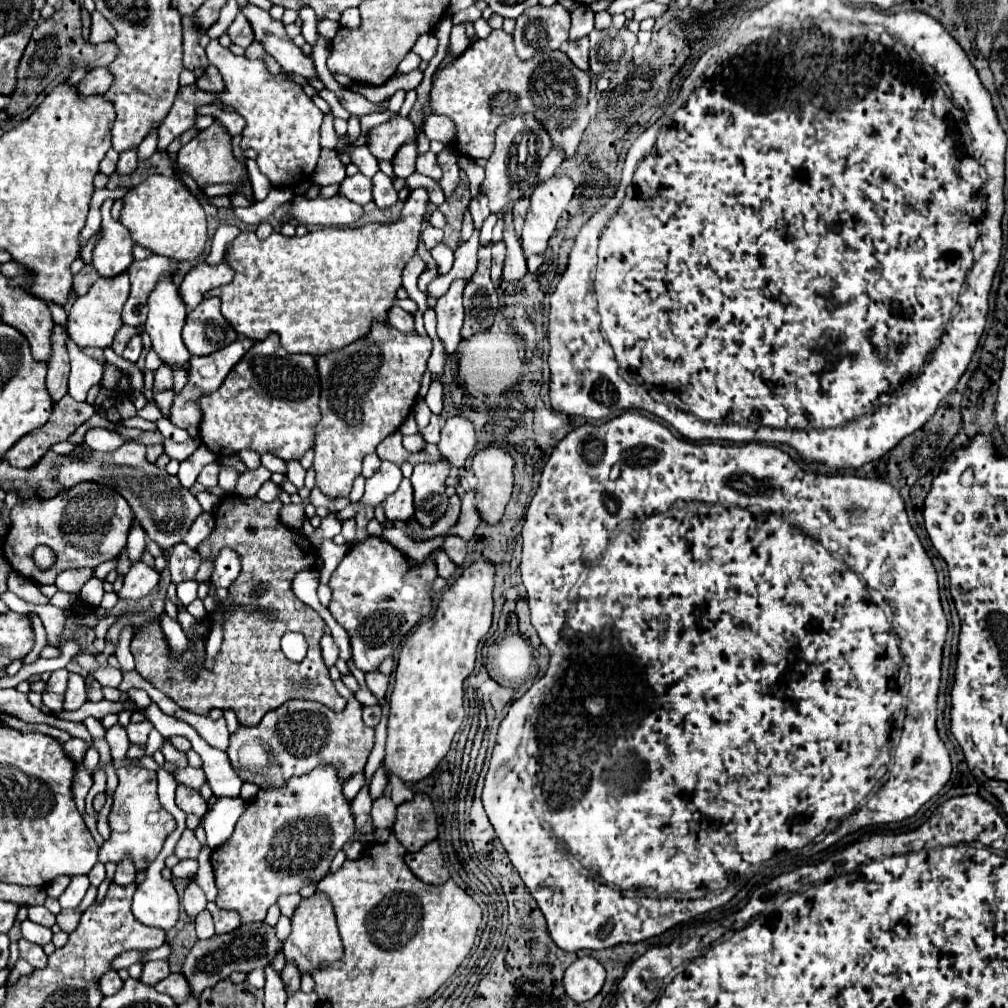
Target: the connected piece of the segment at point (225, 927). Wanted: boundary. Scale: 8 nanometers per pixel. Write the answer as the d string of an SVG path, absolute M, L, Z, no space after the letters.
M208 902L207 909L212 912L214 926L216 926L216 932L218 932L218 934L226 934L226 932L230 932L232 928L238 928L240 918L236 918L236 914L216 908L215 902Z

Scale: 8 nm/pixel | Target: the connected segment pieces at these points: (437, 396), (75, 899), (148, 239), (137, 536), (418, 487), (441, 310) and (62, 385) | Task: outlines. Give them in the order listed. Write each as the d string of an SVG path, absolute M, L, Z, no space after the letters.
M440 378L432 380L430 390L428 390L428 394L426 394L424 400L426 400L426 404L428 404L428 408L432 412L436 412L436 414L442 412L442 382L440 382Z
M86 874L72 876L72 882L70 882L68 888L64 890L64 894L58 898L60 906L62 906L62 908L76 908L76 906L80 904L80 900L84 898L88 886L90 886L90 880L88 880Z
M152 174L142 184L132 188L124 196L124 208L120 214L120 222L130 230L132 240L140 246L154 250L160 256L168 256L172 260L194 260L204 252L208 240L206 214L196 200L196 196L188 190L184 180L164 174Z
M134 524L130 534L128 534L128 544L126 544L126 552L128 552L128 558L132 564L140 562L142 560L142 552L144 552L144 546L146 546L146 534L142 530L142 526Z
M442 458L440 462L422 462L414 466L412 486L414 486L414 506L416 520L424 526L430 526L440 518L448 506L446 496L446 478L450 476L450 462Z
M464 278L454 280L450 290L436 302L434 308L438 316L438 336L444 342L448 354L452 354L458 348L458 342L462 340L460 328L464 322L464 306L462 306L464 286L466 286Z
M54 324L52 328L52 354L48 362L48 392L52 394L52 400L60 400L68 392L68 372L70 372L70 362L68 362L68 332L64 326Z

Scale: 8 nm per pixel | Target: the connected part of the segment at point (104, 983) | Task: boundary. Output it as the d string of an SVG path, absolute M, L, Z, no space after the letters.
M110 970L108 974L104 974L104 978L100 978L100 990L104 996L110 996L110 994L116 994L118 990L122 990L124 982L122 978L118 976L116 970Z

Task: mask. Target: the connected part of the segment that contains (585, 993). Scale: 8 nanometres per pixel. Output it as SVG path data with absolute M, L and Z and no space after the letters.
M584 956L566 968L564 988L574 1002L586 1002L600 992L600 988L604 986L604 978L604 966L596 958Z

